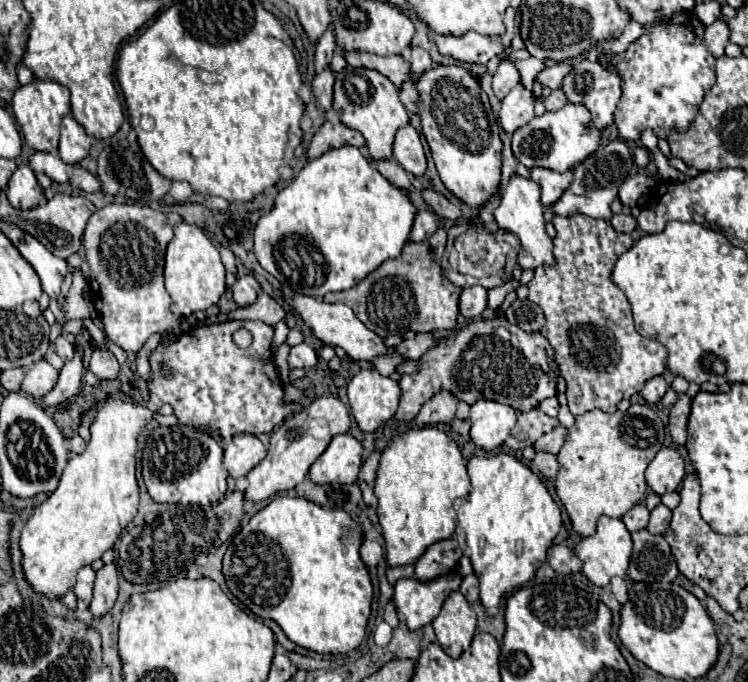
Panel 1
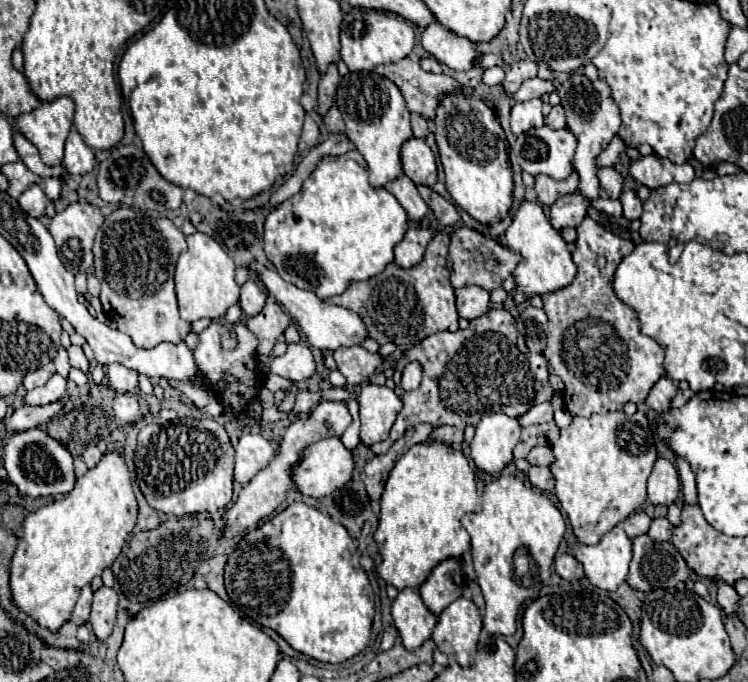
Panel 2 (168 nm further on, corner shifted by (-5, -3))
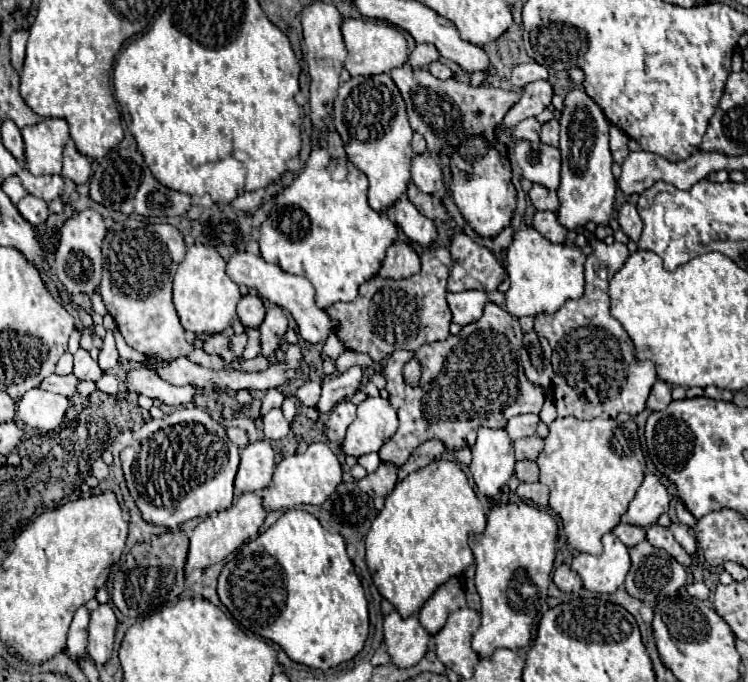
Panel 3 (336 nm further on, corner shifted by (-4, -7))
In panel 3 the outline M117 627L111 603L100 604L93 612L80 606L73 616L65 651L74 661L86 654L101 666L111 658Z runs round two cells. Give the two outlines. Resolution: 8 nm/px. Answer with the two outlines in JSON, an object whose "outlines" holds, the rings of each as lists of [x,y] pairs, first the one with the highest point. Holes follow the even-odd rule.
{"outlines":[[[[111,603],[100,604],[93,612],[89,612],[86,655],[97,666],[111,658],[117,627],[118,621]]],[[[80,606],[73,616],[67,634],[67,645],[65,645],[65,651],[74,661],[78,662],[80,656],[87,653],[88,625],[88,608],[86,606]]]]}

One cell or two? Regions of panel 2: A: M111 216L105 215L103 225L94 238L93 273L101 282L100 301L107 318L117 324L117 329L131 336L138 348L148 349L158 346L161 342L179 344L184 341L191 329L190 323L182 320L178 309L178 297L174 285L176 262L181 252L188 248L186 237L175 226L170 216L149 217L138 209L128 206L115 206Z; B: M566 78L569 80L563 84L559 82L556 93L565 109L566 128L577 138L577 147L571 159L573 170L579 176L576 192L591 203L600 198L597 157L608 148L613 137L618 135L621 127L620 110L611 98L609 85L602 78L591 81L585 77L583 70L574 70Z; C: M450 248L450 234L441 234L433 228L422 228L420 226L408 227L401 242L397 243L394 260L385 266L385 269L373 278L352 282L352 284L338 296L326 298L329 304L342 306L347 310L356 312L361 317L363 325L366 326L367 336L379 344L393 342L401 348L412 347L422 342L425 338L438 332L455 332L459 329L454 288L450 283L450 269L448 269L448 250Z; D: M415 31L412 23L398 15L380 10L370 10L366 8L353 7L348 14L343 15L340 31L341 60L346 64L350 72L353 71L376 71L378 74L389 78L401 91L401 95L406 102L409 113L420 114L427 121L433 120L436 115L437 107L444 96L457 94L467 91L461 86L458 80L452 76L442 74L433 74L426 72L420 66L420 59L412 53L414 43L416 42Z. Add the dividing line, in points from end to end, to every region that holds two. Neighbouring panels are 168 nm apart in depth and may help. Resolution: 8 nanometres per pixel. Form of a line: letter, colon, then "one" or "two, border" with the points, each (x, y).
A: one
B: one
C: two, border (435, 230), (426, 244), (422, 257), (415, 265), (406, 268), (392, 262)
D: two, border (412, 54), (403, 57), (399, 61), (384, 63), (375, 70)

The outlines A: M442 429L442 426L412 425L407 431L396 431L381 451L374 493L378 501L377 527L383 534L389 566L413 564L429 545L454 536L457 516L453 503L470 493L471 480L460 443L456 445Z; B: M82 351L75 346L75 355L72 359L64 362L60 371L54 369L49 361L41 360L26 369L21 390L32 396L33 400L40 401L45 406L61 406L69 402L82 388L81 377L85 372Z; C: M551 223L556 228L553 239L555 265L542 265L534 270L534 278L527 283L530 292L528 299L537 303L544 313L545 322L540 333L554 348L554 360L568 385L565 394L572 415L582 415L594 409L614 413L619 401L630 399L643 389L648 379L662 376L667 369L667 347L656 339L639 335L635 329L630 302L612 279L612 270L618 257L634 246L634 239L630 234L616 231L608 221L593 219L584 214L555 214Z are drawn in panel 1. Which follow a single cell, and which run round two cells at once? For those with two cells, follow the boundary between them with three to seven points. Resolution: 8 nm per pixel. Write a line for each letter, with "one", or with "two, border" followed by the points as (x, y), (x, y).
A: one
B: two, border (59, 371), (57, 381), (42, 398), (41, 402)
C: one

